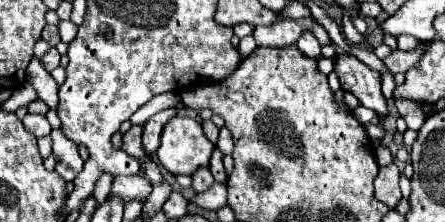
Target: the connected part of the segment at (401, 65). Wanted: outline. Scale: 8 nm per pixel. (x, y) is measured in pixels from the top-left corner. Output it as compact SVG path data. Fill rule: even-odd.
M423 42L417 50L413 52L401 52L401 50L395 50L391 52L387 58L383 58L383 64L385 68L395 76L399 72L407 72L419 58L421 58L421 52L425 50L425 46L429 46L429 42Z

